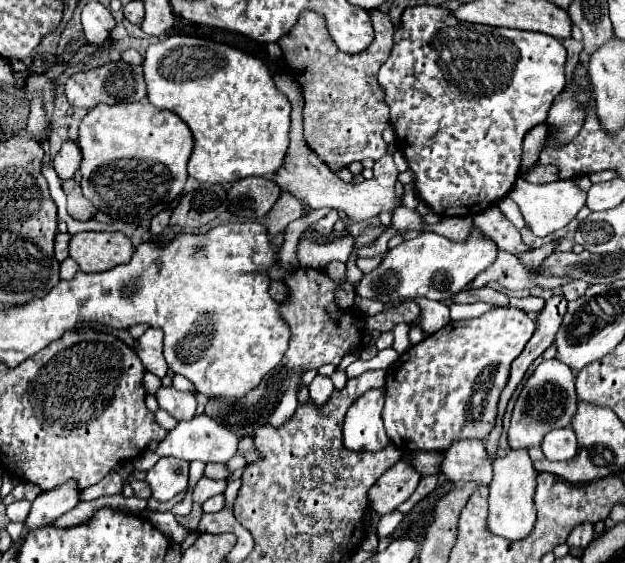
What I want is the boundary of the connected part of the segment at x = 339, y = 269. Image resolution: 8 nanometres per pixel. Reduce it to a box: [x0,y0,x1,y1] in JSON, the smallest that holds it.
[324,262,346,282]

